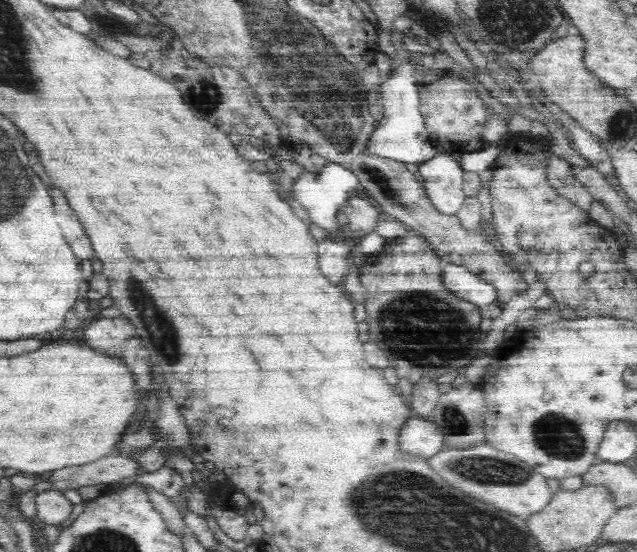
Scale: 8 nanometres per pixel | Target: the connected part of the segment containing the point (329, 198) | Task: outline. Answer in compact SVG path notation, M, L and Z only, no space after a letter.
M327 161L320 172L312 174L312 172L304 171L293 182L294 185L290 186L292 196L294 196L296 204L300 208L304 208L304 212L306 212L304 218L308 222L315 224L318 228L323 228L328 231L328 234L338 234L338 236L348 234L347 229L338 224L336 217L344 200L348 198L348 194L361 191L358 176L352 172L352 169L346 169L346 166L340 163Z

